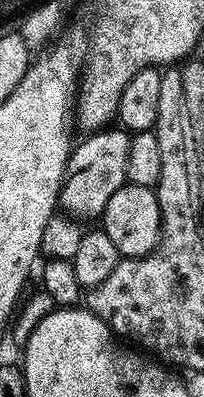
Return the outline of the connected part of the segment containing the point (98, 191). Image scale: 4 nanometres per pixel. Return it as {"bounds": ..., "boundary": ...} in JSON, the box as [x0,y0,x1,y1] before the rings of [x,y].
{"bounds":[57,128,128,219],"boundary":[[[104,128],[91,132],[79,147],[77,145],[67,155],[67,167],[63,173],[63,183],[59,188],[57,206],[68,219],[98,219],[109,196],[127,182],[125,160],[127,159],[128,131],[122,128]]]}

